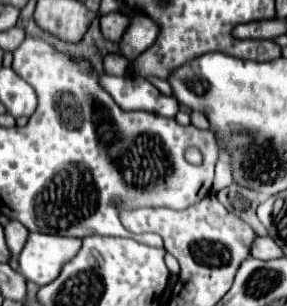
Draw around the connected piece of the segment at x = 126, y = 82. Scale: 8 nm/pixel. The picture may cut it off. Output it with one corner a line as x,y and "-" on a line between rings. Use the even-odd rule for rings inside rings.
100,75
100,85
114,97
114,101
124,111
144,109
162,117
174,117
178,113
178,101
174,97
162,95
144,77

